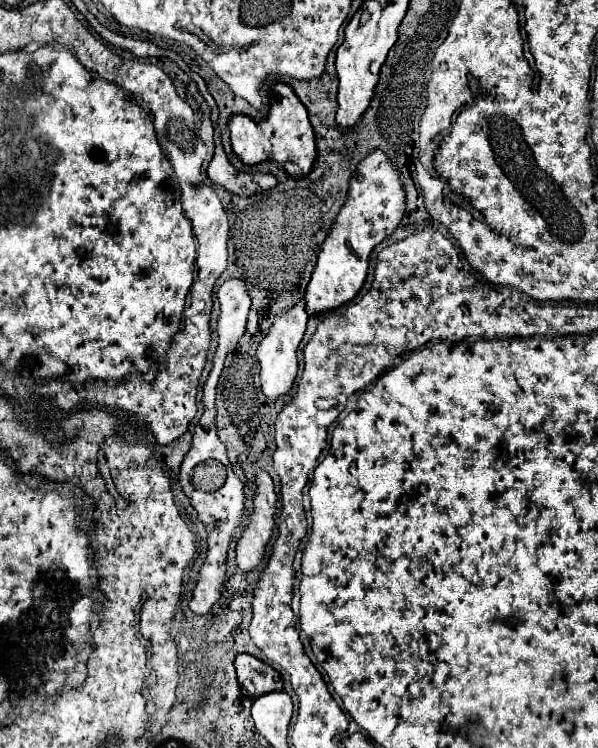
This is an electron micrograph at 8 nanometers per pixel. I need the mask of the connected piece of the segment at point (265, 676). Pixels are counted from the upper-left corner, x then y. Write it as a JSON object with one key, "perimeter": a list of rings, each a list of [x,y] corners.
{"perimeter":[[[245,653],[237,655],[235,669],[237,669],[237,677],[239,677],[243,695],[249,695],[255,699],[271,691],[283,691],[279,673],[271,665],[259,661],[253,655],[245,655]]]}

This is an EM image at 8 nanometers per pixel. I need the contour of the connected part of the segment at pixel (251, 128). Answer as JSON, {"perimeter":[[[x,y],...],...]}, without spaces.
{"perimeter":[[[285,83],[273,85],[269,91],[269,99],[271,99],[271,111],[267,119],[253,121],[245,115],[233,115],[229,119],[233,153],[245,165],[259,165],[263,161],[275,161],[279,169],[283,169],[289,177],[293,175],[293,179],[309,175],[317,159],[317,147],[315,147],[315,131],[309,123],[307,109],[299,101],[299,97],[293,93],[293,89]]]}

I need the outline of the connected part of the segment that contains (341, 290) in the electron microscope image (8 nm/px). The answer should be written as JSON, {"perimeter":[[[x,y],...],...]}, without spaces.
{"perimeter":[[[373,151],[359,165],[349,183],[349,195],[343,205],[343,211],[337,215],[337,221],[321,245],[321,253],[307,285],[305,301],[307,313],[319,315],[331,309],[337,309],[349,303],[367,277],[369,255],[375,245],[389,237],[405,213],[405,191],[399,179],[399,173],[389,163],[389,157],[383,151]]]}

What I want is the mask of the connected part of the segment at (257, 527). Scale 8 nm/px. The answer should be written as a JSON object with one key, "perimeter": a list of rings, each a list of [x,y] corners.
{"perimeter":[[[257,471],[257,495],[253,499],[253,515],[249,527],[237,543],[237,567],[243,573],[253,571],[265,555],[265,547],[273,535],[275,527],[275,503],[277,495],[273,491],[273,481],[265,471]]]}

